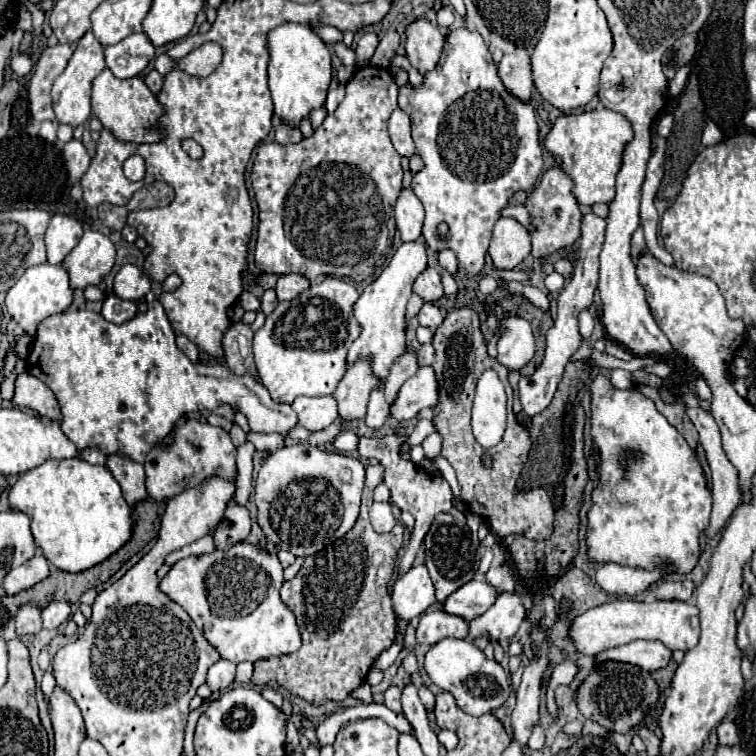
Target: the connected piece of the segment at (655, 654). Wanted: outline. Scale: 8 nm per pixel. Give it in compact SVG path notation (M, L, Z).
M639 640L639 642L631 642L631 644L611 648L611 650L597 654L593 666L599 666L607 660L613 660L613 662L625 662L625 664L639 666L641 670L653 672L653 670L665 668L669 658L671 658L671 650L667 650L667 646L663 646L661 642Z

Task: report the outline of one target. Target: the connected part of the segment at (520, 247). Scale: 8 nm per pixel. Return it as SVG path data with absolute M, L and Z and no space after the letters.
M499 218L493 230L489 256L495 270L515 268L531 250L527 230L513 218Z

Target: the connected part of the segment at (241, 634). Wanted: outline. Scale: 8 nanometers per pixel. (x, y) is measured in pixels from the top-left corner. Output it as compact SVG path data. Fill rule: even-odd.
M239 542L229 550L215 550L211 554L179 560L165 578L161 578L159 590L191 616L221 658L237 664L299 650L301 632L293 610L279 598L281 584L283 566L277 552L267 552L257 544Z

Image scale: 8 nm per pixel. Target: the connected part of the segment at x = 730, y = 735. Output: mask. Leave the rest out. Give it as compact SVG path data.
M723 720L717 726L717 736L719 736L719 744L737 744L737 728L731 720Z

